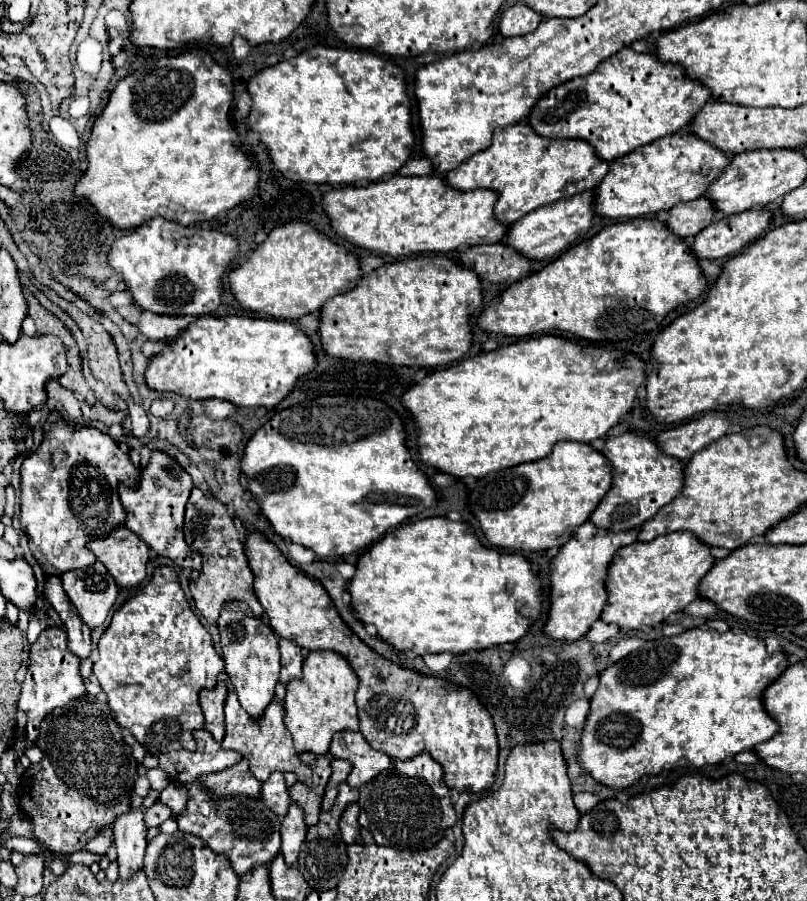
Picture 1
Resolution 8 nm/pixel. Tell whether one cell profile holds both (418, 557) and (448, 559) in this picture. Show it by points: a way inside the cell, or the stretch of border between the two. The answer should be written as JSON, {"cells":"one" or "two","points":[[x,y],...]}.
{"cells":"one","points":[[433,559]]}

